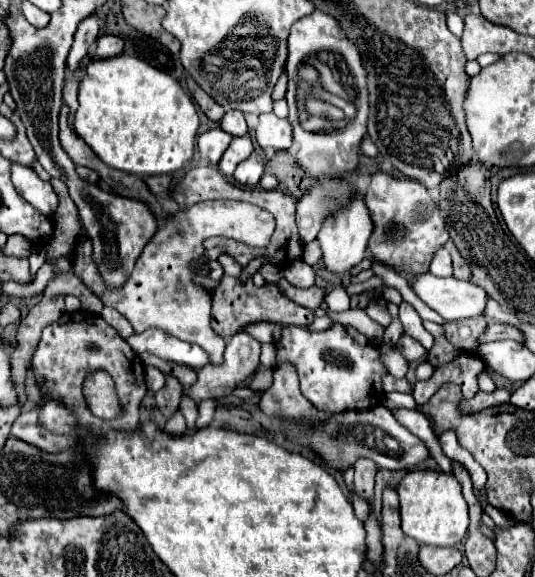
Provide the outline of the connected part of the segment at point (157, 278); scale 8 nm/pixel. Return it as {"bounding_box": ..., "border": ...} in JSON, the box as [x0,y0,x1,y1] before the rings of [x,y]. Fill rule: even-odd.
{"bounding_box":[72,201,274,365],"border":[[[202,201],[186,211],[178,211],[164,223],[158,223],[158,231],[154,239],[144,247],[130,281],[126,281],[120,289],[108,289],[102,277],[96,271],[92,261],[92,243],[84,239],[84,243],[76,245],[72,251],[72,269],[86,283],[86,287],[96,293],[104,305],[120,309],[120,313],[132,323],[136,333],[142,333],[148,327],[158,327],[182,341],[200,345],[212,365],[220,365],[226,341],[216,335],[210,327],[210,291],[192,283],[194,273],[190,271],[190,261],[204,253],[202,241],[212,235],[226,235],[236,241],[244,241],[254,247],[266,247],[274,233],[274,217],[252,203],[244,201]]]}

